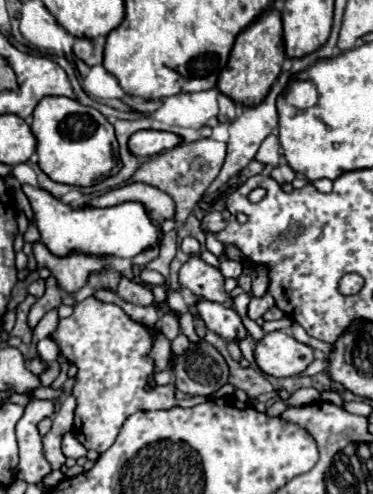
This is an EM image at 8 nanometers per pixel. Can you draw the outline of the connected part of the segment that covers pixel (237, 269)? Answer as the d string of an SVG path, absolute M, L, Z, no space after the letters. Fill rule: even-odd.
M224 257L224 259L220 259L220 271L224 273L225 278L240 277L240 273L242 273L242 263Z

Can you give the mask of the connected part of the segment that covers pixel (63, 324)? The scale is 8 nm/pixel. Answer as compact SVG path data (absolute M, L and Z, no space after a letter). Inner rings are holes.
M94 295L86 297L74 307L70 317L58 321L50 337L58 343L60 355L78 367L72 387L72 395L76 397L72 433L86 449L104 453L116 439L122 423L136 411L172 409L174 405L191 408L203 403L201 396L177 399L174 385L154 387L150 393L144 391L148 377L154 373L154 359L150 357L154 333L146 325L130 319L114 303L98 301Z

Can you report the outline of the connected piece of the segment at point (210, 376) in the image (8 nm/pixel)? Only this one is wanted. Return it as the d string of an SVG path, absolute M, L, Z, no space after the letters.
M180 333L172 341L172 351L176 355L176 387L182 393L208 397L228 383L228 365L210 343L200 341L194 345Z

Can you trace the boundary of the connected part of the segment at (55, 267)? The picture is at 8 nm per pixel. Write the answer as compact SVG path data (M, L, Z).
M42 241L32 243L32 251L38 269L46 267L66 293L74 293L84 287L90 271L100 271L106 263L102 257L80 257L80 253L72 253L72 257L56 257L44 247Z

